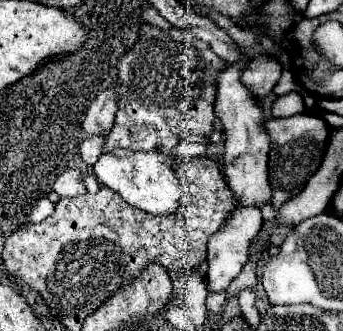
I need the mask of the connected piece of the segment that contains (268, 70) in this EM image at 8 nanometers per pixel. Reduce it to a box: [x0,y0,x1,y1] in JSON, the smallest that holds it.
[240,54,282,98]

